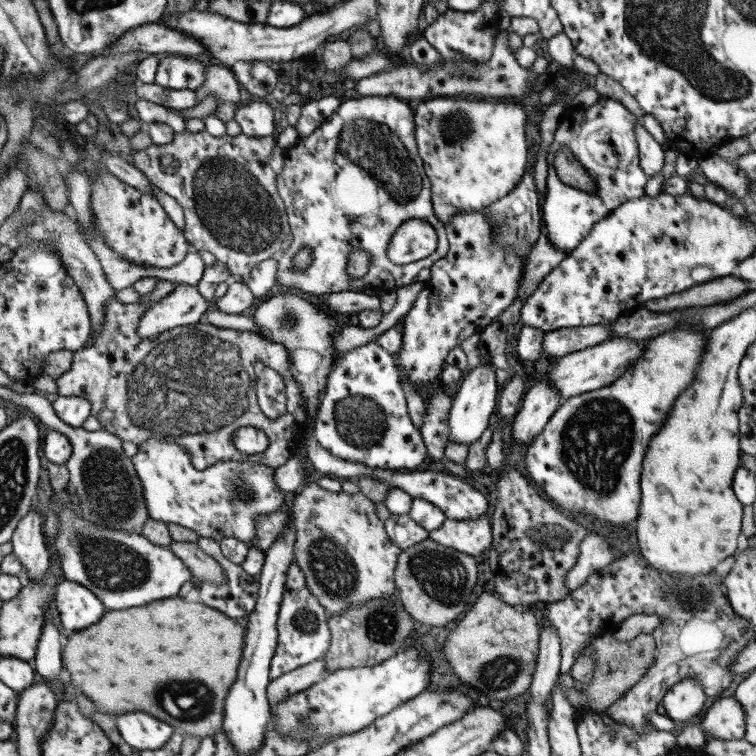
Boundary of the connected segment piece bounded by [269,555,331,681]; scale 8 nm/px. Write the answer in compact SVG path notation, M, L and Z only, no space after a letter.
M293 555L277 619L278 641L270 664L270 681L278 679L286 672L294 671L306 664L325 658L331 644L328 615L329 613L320 605L317 597L306 586L305 576Z

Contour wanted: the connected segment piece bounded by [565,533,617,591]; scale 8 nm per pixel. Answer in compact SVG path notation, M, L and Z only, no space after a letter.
M590 533L582 539L580 556L570 572L567 572L565 585L573 591L586 582L597 570L608 566L616 556L614 546L608 542L606 534Z

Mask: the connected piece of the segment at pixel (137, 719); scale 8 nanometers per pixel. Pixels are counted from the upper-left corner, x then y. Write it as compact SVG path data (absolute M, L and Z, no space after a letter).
M128 712L116 716L116 726L126 744L140 752L160 750L172 738L175 729L146 712Z

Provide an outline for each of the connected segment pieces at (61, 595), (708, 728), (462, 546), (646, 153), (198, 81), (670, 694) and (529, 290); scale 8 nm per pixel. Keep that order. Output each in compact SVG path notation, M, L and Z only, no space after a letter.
M71 580L57 584L55 600L66 636L96 624L104 614L102 601L89 588Z
M733 696L711 704L701 720L706 742L741 740L745 736L745 712Z
M487 514L470 520L447 518L440 528L429 532L429 539L475 557L480 556L484 550L489 550L493 530Z
M640 121L634 125L634 132L636 132L640 167L646 173L646 177L650 179L650 177L660 173L664 167L664 152L661 141L656 141L650 136Z
M166 53L160 57L160 67L155 82L171 90L192 89L195 91L205 81L208 61L198 57Z
M686 677L676 682L663 696L667 716L673 721L685 721L699 714L708 698L698 679Z
M543 222L538 240L524 258L526 265L524 265L524 273L522 273L522 279L520 279L515 300L526 299L532 295L542 280L544 280L554 268L557 268L568 255L569 253L556 248L550 242L546 225Z

